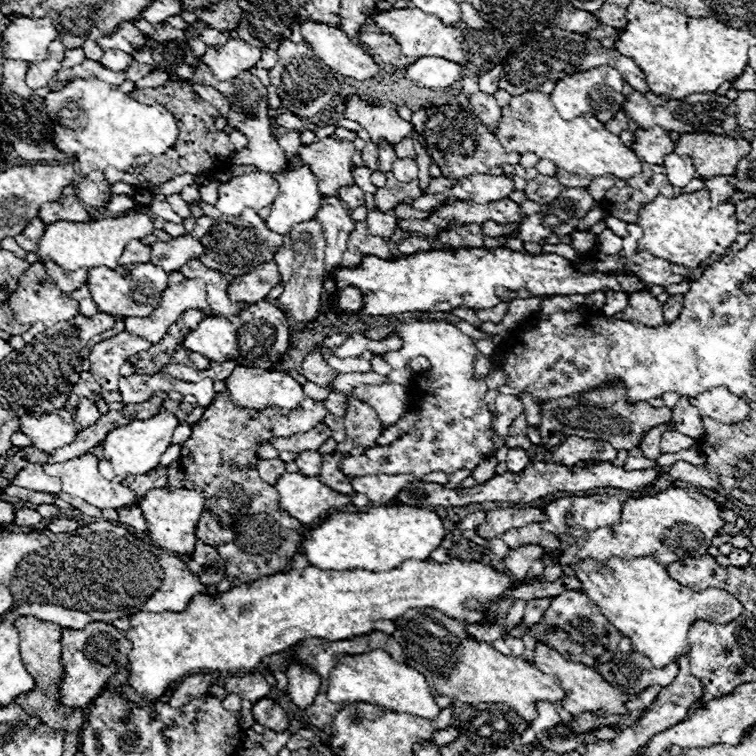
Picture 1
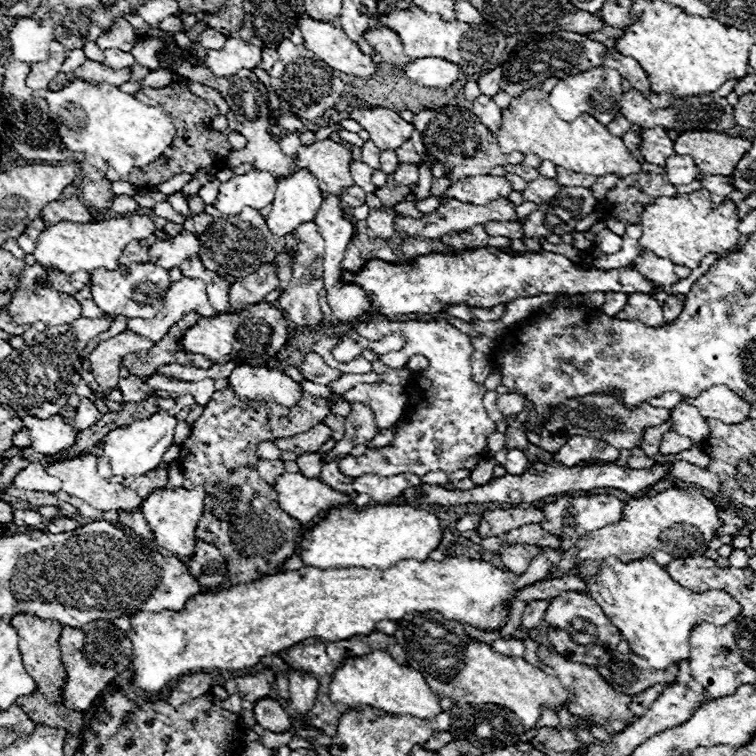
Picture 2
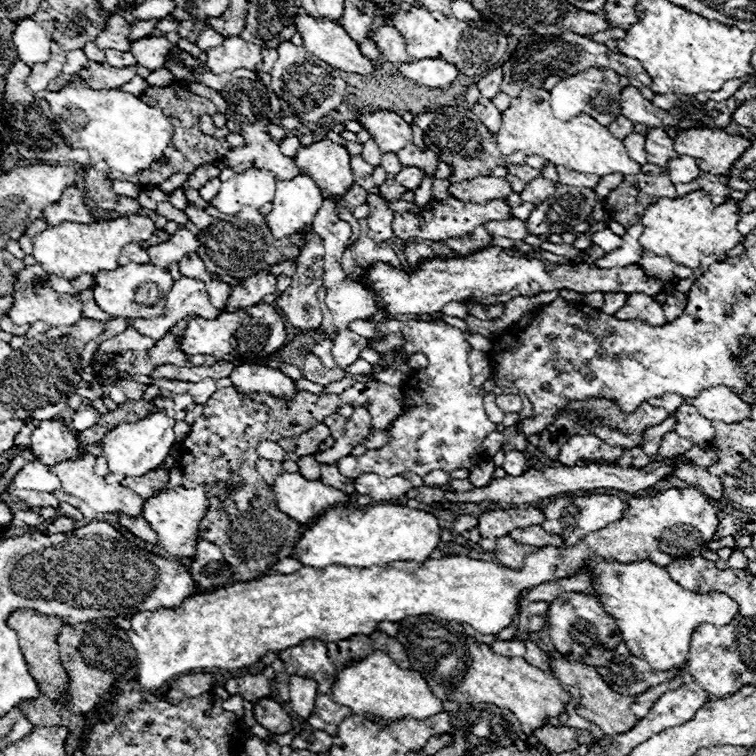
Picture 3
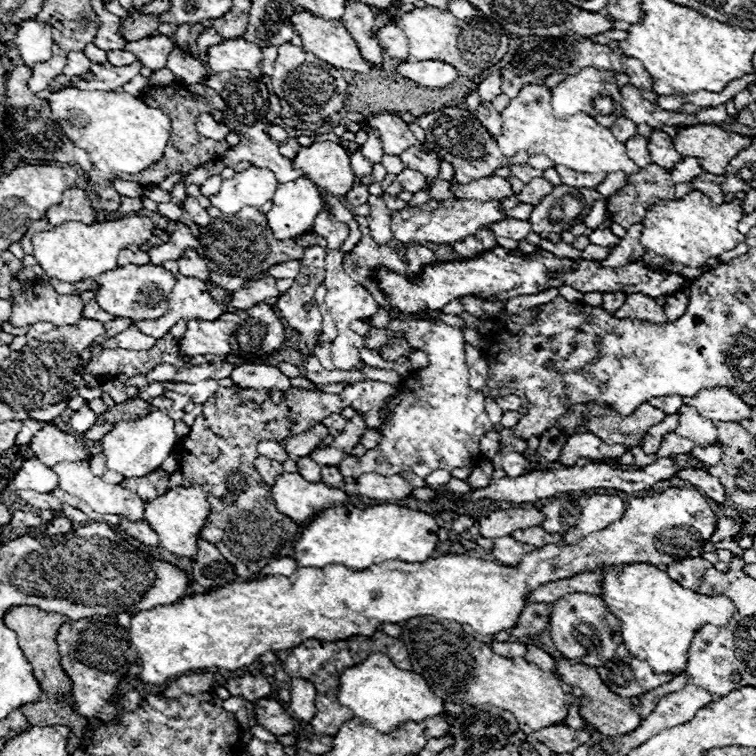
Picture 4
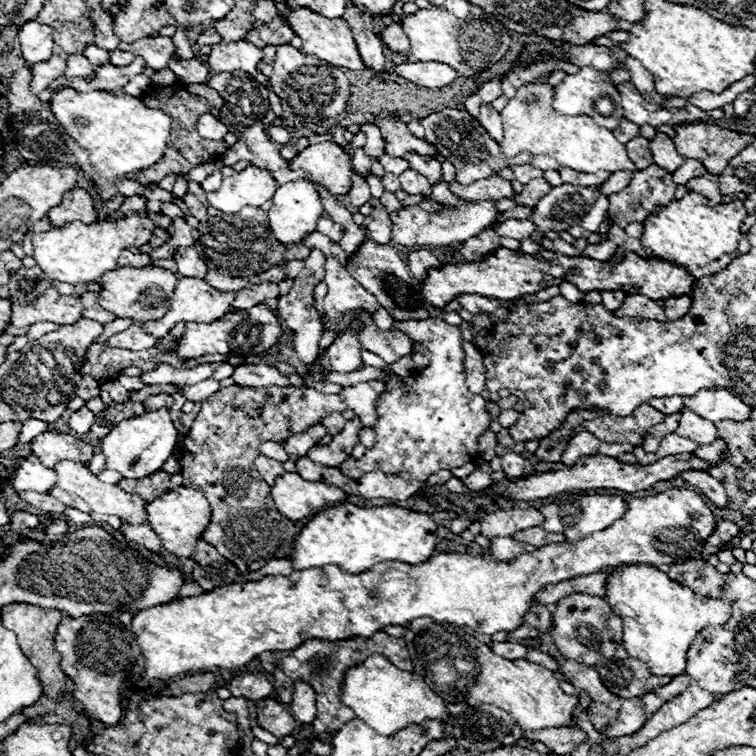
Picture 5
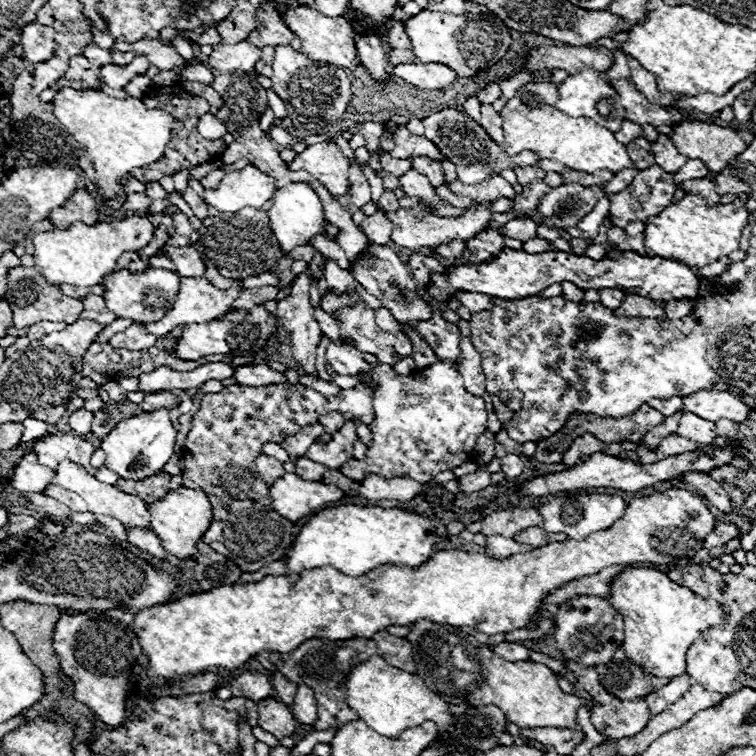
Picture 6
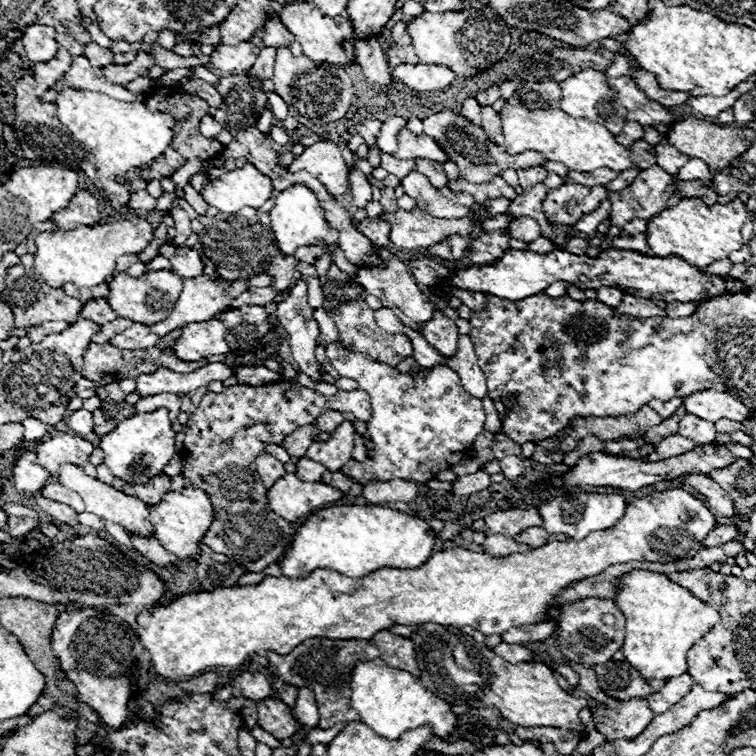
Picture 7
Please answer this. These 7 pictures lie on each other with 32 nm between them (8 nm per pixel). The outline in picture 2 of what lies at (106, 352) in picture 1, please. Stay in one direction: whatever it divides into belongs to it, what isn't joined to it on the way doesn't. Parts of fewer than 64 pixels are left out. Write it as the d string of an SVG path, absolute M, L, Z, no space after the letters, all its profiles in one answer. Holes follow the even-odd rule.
M124 330L122 334L104 340L96 346L96 350L90 354L90 368L96 378L96 382L102 388L116 388L118 386L118 364L128 352L140 352L150 350L154 344L148 342L148 338L140 338L140 334L132 334L132 330Z

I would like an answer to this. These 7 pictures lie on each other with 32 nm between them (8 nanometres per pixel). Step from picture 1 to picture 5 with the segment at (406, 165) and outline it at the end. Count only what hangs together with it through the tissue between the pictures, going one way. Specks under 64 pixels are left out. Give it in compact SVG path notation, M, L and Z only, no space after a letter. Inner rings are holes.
M406 170L404 174L398 176L400 180L400 186L404 192L408 192L410 196L416 196L416 194L424 194L426 200L432 198L432 184L428 182L426 176L422 176L420 172L416 170Z

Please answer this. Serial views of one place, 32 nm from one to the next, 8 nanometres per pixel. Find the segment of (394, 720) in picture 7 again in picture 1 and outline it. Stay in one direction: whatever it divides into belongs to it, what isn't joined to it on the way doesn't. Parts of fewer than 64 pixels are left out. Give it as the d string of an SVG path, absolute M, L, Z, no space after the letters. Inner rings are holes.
M374 650L352 658L340 656L338 666L332 670L328 682L328 700L342 704L370 702L392 712L414 714L420 718L434 718L440 712L440 706L436 704L426 678L416 668L392 660L384 650Z

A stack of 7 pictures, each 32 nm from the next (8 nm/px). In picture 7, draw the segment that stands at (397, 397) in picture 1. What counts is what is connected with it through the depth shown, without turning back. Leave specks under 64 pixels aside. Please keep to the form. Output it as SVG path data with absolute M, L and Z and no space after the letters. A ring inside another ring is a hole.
M278 382L278 384L268 384L268 386L230 386L224 388L224 392L208 392L198 408L190 414L184 430L184 448L186 456L190 460L184 460L184 472L182 476L188 478L194 486L202 488L208 492L210 502L214 506L214 522L202 542L216 550L218 554L226 554L228 558L236 560L242 564L248 572L260 572L268 564L278 562L284 556L284 550L292 542L292 534L296 532L290 522L284 522L284 518L272 514L268 510L268 500L266 500L266 488L260 480L260 476L250 468L254 464L254 458L266 452L268 444L282 444L282 440L292 434L294 430L314 424L316 418L324 410L338 410L338 412L352 412L358 420L368 422L370 418L370 396L364 390L354 390L354 392L344 392L340 390L334 396L324 396L312 388L304 388L298 384L290 382Z

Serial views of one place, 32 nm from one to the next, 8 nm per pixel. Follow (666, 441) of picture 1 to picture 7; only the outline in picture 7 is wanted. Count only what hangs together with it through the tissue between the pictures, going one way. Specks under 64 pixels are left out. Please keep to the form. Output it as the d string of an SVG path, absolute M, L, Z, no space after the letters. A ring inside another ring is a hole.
M676 434L672 438L664 438L664 442L656 444L656 452L658 452L658 460L666 460L666 458L672 458L672 456L680 456L684 452L690 452L694 450L694 442Z

